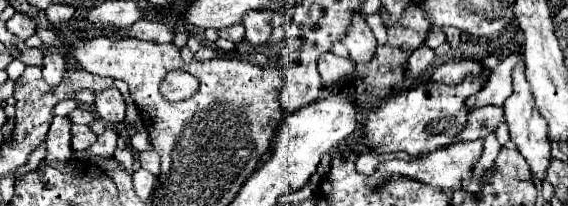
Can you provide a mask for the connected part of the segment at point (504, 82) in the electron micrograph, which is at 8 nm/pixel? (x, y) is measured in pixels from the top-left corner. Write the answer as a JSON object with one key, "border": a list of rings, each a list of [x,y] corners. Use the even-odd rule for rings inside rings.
{"border":[[[517,54],[507,56],[495,70],[491,70],[491,76],[487,84],[473,96],[467,98],[467,108],[477,110],[483,106],[503,106],[503,102],[511,96],[511,70],[519,62]]]}

